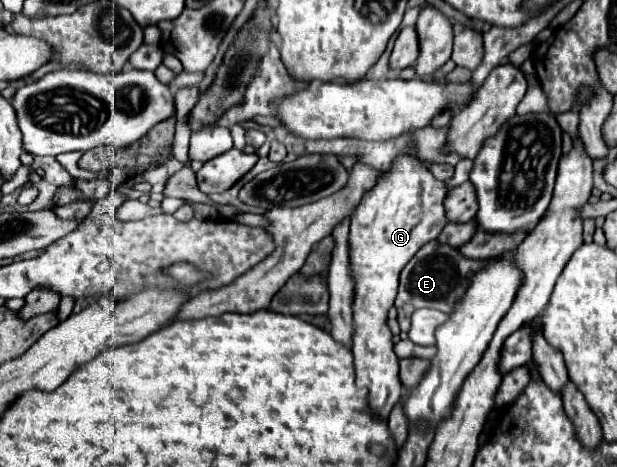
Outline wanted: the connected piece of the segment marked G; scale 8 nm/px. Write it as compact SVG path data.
M411 139L405 149L395 157L391 167L379 177L377 187L369 189L361 203L357 205L355 213L351 215L351 233L349 233L349 245L351 245L351 263L355 273L355 299L353 299L353 321L355 321L355 333L353 333L353 355L355 355L355 371L357 371L357 387L369 389L369 407L373 415L379 421L387 421L391 409L397 405L399 397L403 395L403 385L399 381L399 359L393 353L393 341L391 331L387 327L387 311L393 307L397 285L399 285L399 273L409 263L409 259L427 243L437 239L441 229L447 225L443 199L447 195L447 187L443 181L437 181L429 169L425 167L425 161L415 157L415 141Z

